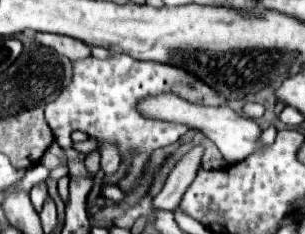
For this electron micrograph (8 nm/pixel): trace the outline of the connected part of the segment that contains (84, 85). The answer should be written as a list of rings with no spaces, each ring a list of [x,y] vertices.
[[[111,52],[111,56],[105,60],[97,60],[93,56],[75,60],[71,84],[63,88],[57,100],[47,104],[45,118],[49,122],[49,128],[53,130],[55,140],[65,150],[73,150],[71,132],[81,130],[81,132],[87,132],[89,136],[95,136],[99,140],[99,146],[103,140],[113,140],[121,146],[121,154],[135,152],[127,178],[119,182],[119,184],[133,184],[139,178],[139,172],[143,170],[143,164],[149,158],[151,150],[155,150],[157,146],[169,146],[181,134],[191,130],[189,126],[183,126],[183,124],[145,118],[137,110],[139,100],[159,96],[159,94],[177,94],[179,98],[197,106],[219,106],[225,102],[215,88],[211,88],[195,74],[179,66],[169,66],[159,62],[137,62],[137,60],[131,60],[131,56],[117,56],[115,52]]]

